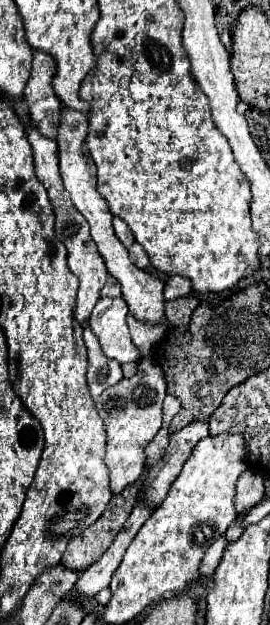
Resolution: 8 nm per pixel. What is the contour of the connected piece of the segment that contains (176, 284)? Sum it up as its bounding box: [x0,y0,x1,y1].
[164,275,192,301]

